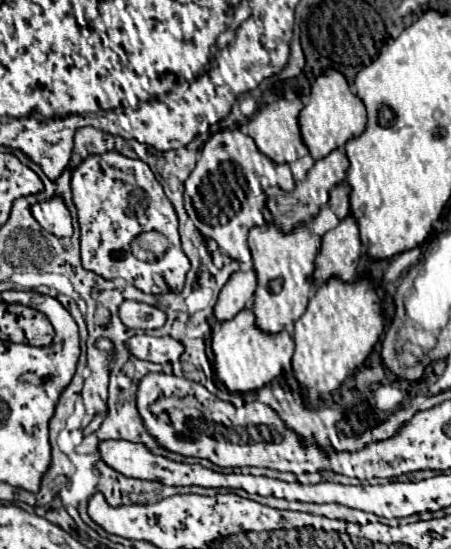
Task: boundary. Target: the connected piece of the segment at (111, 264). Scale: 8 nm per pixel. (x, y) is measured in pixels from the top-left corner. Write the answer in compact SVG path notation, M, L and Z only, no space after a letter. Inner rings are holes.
M115 151L87 157L73 171L71 189L79 215L81 261L85 269L105 279L121 277L145 293L159 295L183 289L191 265L181 249L177 215L147 163ZM147 231L159 231L169 239L169 249L157 261L139 261L131 253L131 241Z

